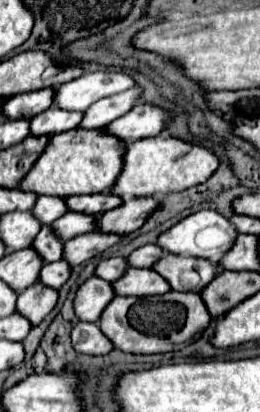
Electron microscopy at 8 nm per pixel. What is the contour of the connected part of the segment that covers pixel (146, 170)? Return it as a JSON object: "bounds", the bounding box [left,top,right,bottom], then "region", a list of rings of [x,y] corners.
{"bounds":[111,134,221,198],"region":[[[171,134],[137,140],[129,144],[123,172],[111,192],[117,192],[117,196],[121,198],[139,198],[155,194],[163,196],[169,192],[181,192],[209,180],[209,176],[213,176],[219,164],[221,158],[213,150],[205,150],[201,146],[195,146],[193,142],[185,142],[183,138]]]}

